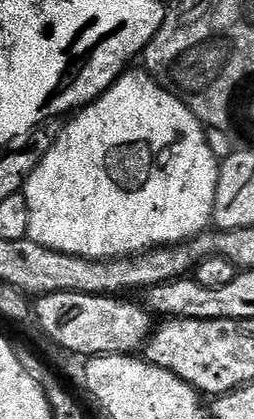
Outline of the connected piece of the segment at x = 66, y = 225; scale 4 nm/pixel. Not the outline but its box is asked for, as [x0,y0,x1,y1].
[23,69,223,258]

